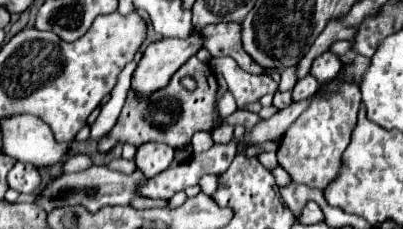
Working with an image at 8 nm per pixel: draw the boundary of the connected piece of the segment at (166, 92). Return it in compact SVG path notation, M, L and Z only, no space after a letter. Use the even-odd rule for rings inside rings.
M190 59L174 73L174 77L170 79L170 83L164 89L156 91L148 99L142 99L142 105L132 105L132 95L128 95L116 127L106 137L100 139L100 151L104 151L104 153L110 151L118 141L132 143L136 147L146 141L156 141L156 143L166 143L166 145L178 149L178 147L190 143L192 135L198 131L212 131L218 125L230 123L232 127L244 127L244 131L250 133L258 125L258 121L262 121L260 115L256 115L252 111L242 111L242 109L234 111L232 119L220 117L220 113L216 113L216 109L214 109L216 91L218 91L218 81L214 79L208 65ZM184 77L194 77L194 81L196 81L194 91L188 91L186 87L182 87L180 81Z

